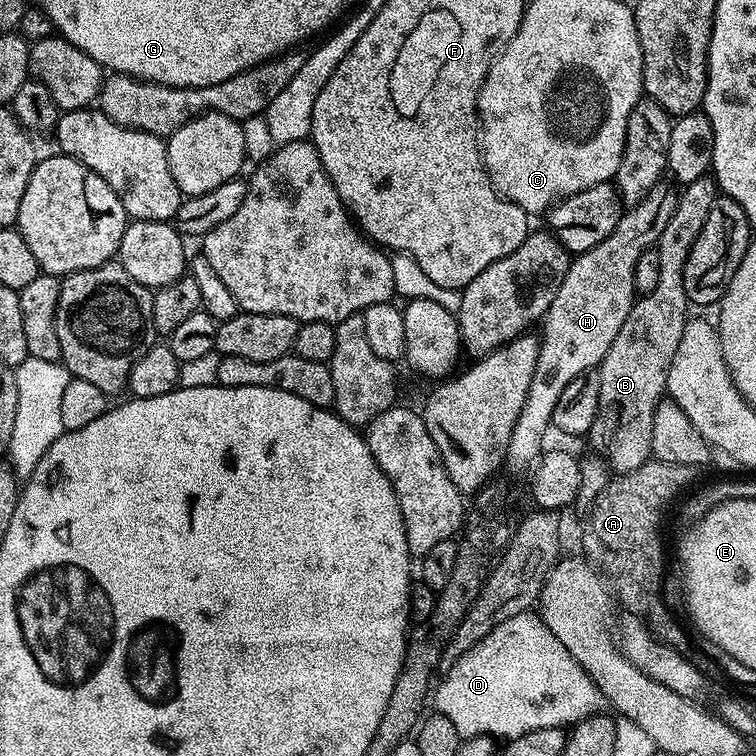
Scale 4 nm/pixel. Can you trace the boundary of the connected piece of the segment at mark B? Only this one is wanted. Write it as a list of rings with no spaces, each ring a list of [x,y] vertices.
[[[708,174],[679,189],[670,222],[666,222],[666,230],[662,230],[654,245],[658,254],[658,286],[633,303],[626,322],[622,322],[622,330],[618,330],[618,338],[610,342],[610,350],[606,350],[606,358],[600,363],[598,414],[587,439],[592,440],[597,448],[593,449],[608,461],[613,473],[637,470],[652,456],[654,414],[665,399],[670,362],[674,362],[682,330],[690,318],[684,285],[686,258],[694,246],[694,238],[698,238],[706,224],[706,214],[717,195],[716,181]]]

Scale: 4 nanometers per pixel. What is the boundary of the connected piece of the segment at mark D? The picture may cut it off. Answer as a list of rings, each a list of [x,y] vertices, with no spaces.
[[[530,610],[499,623],[478,646],[457,657],[453,664],[440,686],[435,687],[435,709],[453,722],[462,738],[490,735],[509,740],[531,730],[566,728],[591,715],[599,715],[608,704],[597,684],[578,666],[578,662],[574,662],[566,646],[550,633],[540,616]]]

